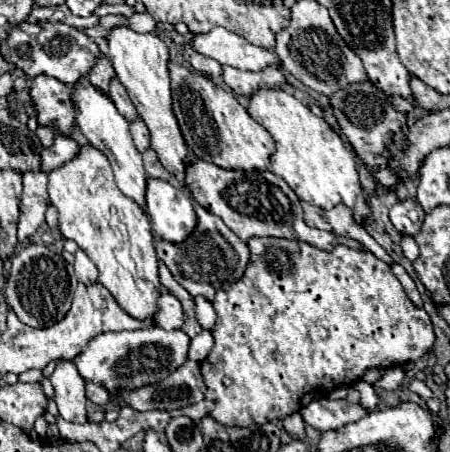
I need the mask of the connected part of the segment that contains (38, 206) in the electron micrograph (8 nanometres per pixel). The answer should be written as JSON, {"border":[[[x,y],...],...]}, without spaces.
{"border":[[[43,171],[23,173],[23,195],[19,203],[19,221],[17,221],[19,243],[25,243],[45,221],[47,207],[49,207],[47,173]]]}

